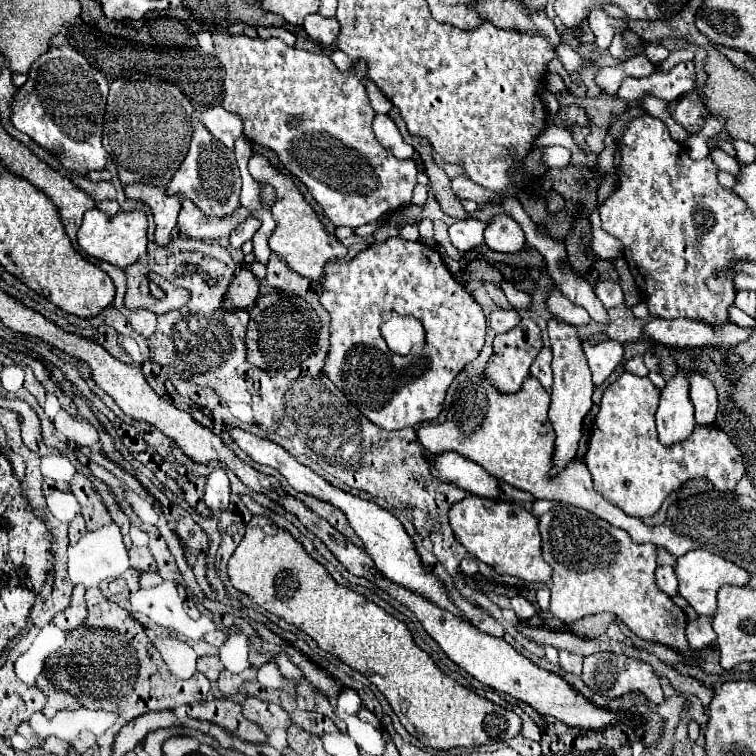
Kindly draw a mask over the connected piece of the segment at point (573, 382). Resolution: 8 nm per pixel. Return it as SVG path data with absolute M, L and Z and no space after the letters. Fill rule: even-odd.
M556 318L548 320L548 336L550 336L550 346L554 352L552 360L552 370L554 370L554 384L552 384L552 404L550 404L550 422L556 432L554 440L554 456L552 456L552 470L548 472L550 478L554 478L558 472L562 472L568 462L576 456L578 450L578 440L582 436L582 424L586 414L592 408L592 378L588 370L588 362L584 358L580 338L576 334L576 328L560 322Z

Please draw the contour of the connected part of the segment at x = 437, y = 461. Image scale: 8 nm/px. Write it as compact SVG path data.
M444 452L428 456L430 472L434 478L456 484L470 494L482 498L500 498L500 480L482 470L482 466L460 456L458 452Z

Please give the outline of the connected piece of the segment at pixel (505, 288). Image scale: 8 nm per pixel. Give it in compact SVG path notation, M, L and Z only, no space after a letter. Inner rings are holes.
M500 282L500 288L502 288L502 292L504 292L506 298L508 298L508 302L510 302L514 308L522 308L522 310L528 310L528 308L530 308L530 294L516 290L510 282Z

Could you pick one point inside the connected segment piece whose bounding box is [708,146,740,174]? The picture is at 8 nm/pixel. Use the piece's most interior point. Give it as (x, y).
(723, 161)

